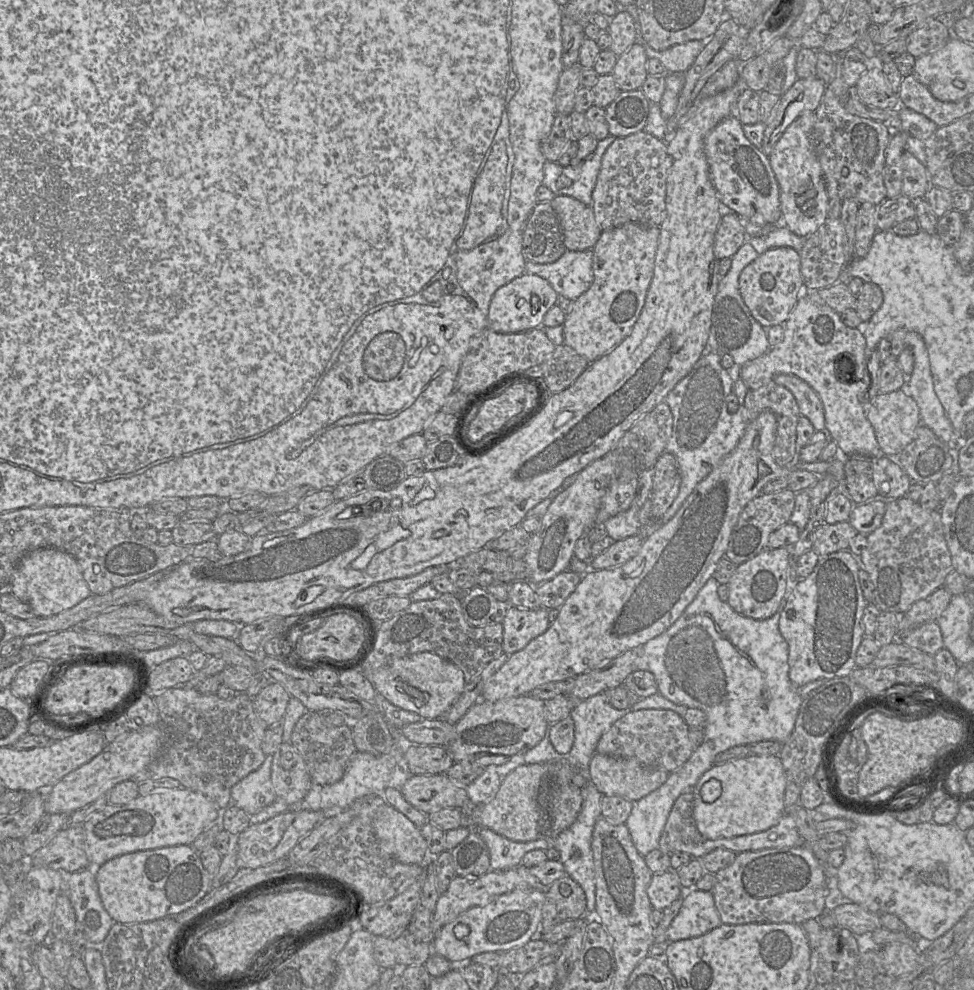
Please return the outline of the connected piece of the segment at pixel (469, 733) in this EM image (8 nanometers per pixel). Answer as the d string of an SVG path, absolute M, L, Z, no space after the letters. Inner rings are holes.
M530 695L493 702L480 699L454 724L454 737L445 747L449 750L455 762L468 761L482 766L503 764L514 755L533 748L547 735L550 725L544 716L544 701Z

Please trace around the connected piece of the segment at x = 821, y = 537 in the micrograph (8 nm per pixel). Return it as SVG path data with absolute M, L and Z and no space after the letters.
M846 522L823 524L815 532L812 550L820 556L849 549L849 544L858 532Z

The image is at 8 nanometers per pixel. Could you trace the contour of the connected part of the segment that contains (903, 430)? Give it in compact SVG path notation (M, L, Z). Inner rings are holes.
M901 390L879 393L867 405L866 416L884 455L899 455L922 423L917 403Z

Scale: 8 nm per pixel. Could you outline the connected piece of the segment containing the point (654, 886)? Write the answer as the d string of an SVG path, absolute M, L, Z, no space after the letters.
M675 870L655 873L647 894L655 910L663 910L684 895L684 888Z

